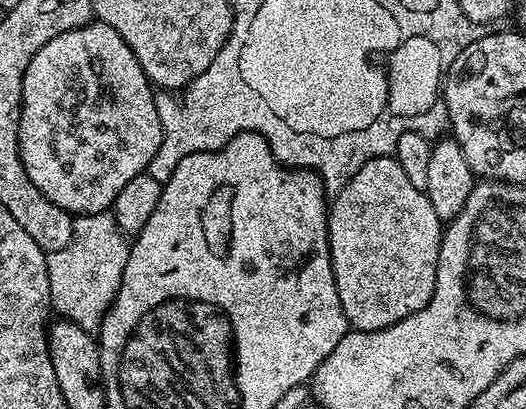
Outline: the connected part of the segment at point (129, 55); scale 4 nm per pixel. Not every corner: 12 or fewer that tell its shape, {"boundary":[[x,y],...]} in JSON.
{"boundary":[[93,21],[26,65],[20,160],[73,217],[162,145],[157,92]]}

